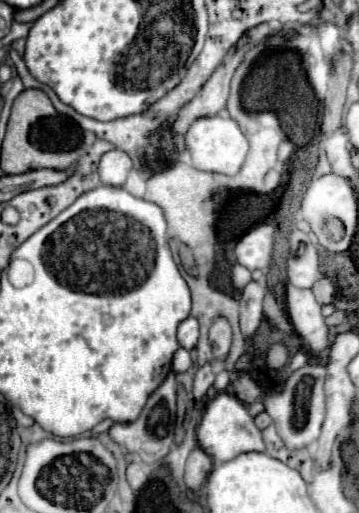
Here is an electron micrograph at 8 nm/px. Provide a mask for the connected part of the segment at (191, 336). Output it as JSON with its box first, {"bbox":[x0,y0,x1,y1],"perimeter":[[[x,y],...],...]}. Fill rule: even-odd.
{"bbox":[177,316,199,350],"perimeter":[[[193,316],[185,318],[177,328],[177,338],[179,338],[179,344],[183,348],[187,348],[187,350],[195,348],[197,340],[199,340],[199,322],[197,322],[197,318],[193,318]]]}

